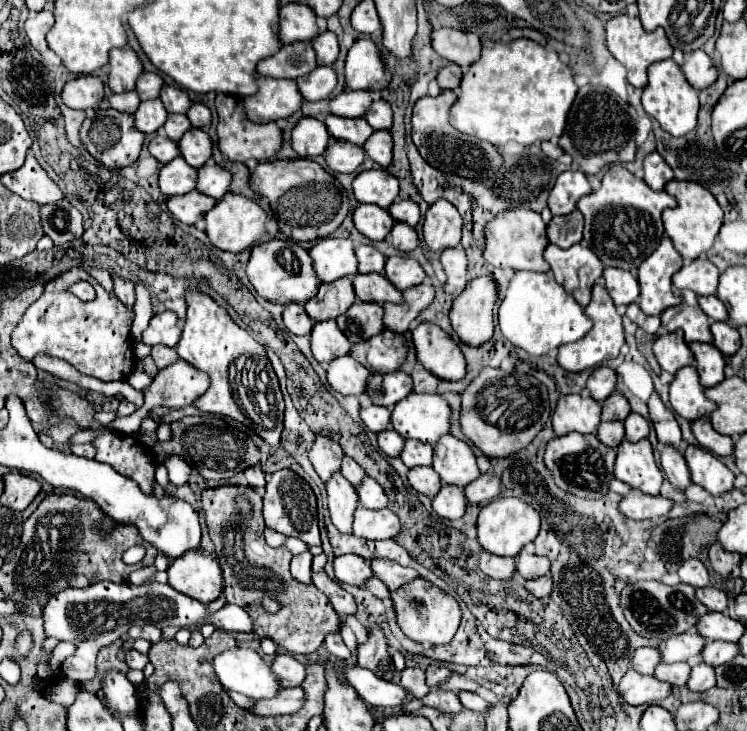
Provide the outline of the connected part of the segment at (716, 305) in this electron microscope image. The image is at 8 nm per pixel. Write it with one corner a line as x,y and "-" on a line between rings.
710,295
710,297
698,297
698,303
700,303
702,311
704,311
712,321
726,321
726,319
728,319
726,305
724,305
716,295

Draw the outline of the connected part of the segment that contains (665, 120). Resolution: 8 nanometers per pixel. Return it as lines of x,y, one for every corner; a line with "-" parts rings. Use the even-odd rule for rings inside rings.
664,59
658,63
652,63
648,69
648,85
644,87
642,105
650,117
654,117
664,131
668,131
674,137
682,137
690,133
696,127
696,115
698,115
698,93
696,89
684,79
684,73
680,65
674,63
674,59

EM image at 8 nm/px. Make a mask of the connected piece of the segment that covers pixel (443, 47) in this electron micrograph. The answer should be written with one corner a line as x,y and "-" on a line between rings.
438,29
432,33
432,45
444,59
468,69
480,59
480,37
462,29

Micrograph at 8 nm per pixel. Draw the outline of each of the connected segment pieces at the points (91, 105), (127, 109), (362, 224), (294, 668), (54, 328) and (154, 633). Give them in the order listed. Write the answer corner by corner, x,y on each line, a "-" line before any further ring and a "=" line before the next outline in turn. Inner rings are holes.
82,75
68,81
62,91
62,101
72,109
98,109
104,99
104,83
96,75
=
128,91
128,93
120,93
120,95
112,95
108,99
108,103
110,103
112,109
124,111
124,113
136,113
136,109
140,105
140,99
138,99
136,91
=
360,205
354,211
354,225
370,241
384,241
394,227
394,219
378,205
=
278,655
272,663
272,671
280,677
284,687
298,687
306,677
306,667
298,663
292,655
=
74,267
74,269
64,271
62,275
58,275
58,279
50,279
50,283
46,283
46,289
44,289
42,297
28,307
26,315
22,317
22,321
14,329
12,345
24,359
32,361
34,355
48,353
48,355
54,355
58,359
68,361
82,375
90,375
90,377
96,377
100,381
120,381
120,379
126,379
134,371
134,363
136,363
136,357
134,357
134,353
130,349
130,325
132,325
132,319
134,319
132,309
128,309
124,303
120,303
114,293
108,293
84,269
-
80,279
88,281
96,289
96,299
94,301
80,301
78,297
74,297
72,293
66,291
72,283
76,283
=
144,625
144,627
132,627
128,631
128,635
134,637
134,639
142,637
142,639
146,639
150,643
158,643
158,639
162,637
162,631
158,627
154,627
154,625

